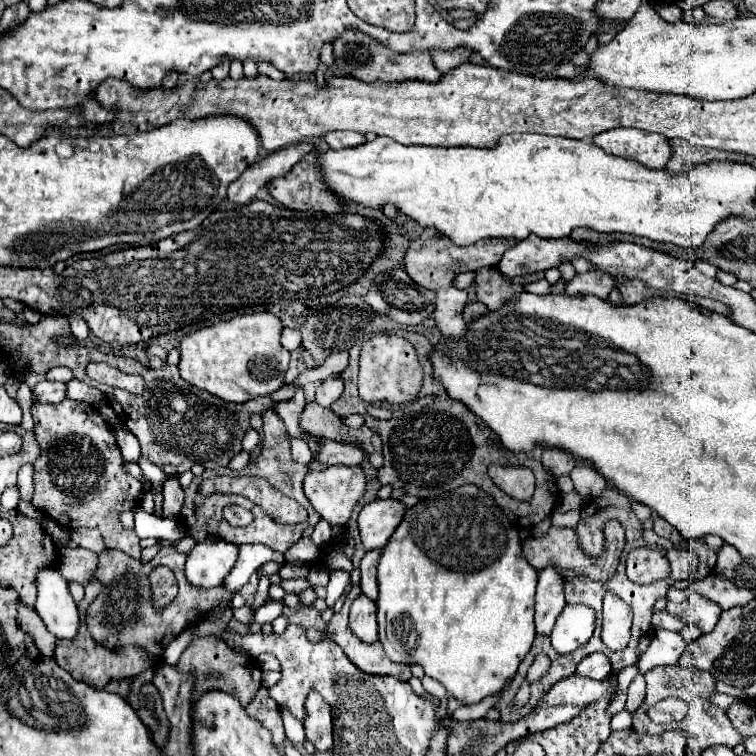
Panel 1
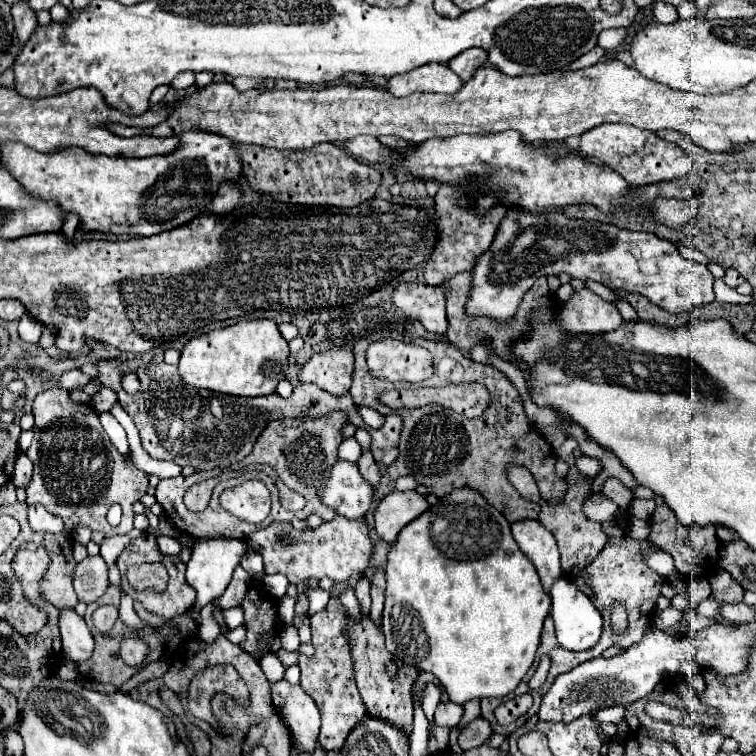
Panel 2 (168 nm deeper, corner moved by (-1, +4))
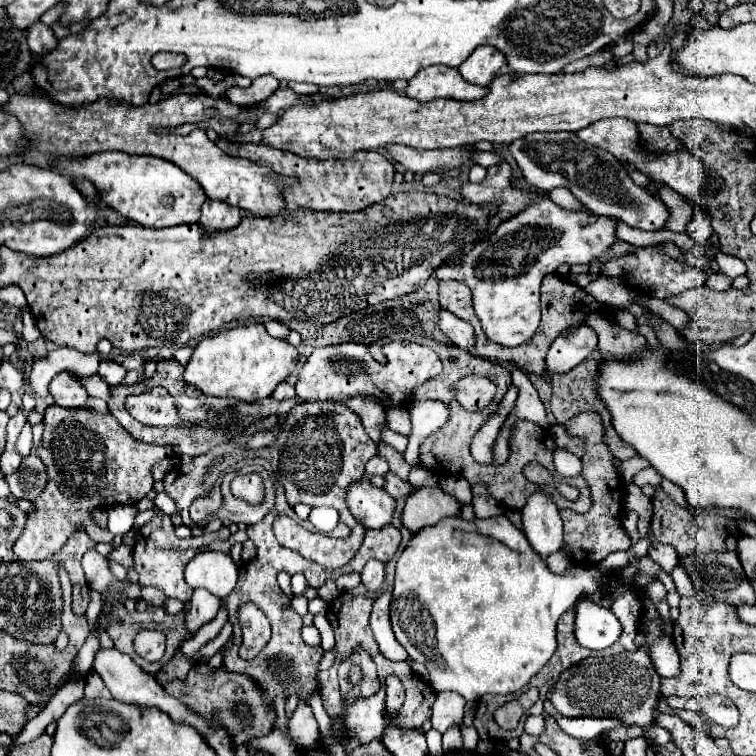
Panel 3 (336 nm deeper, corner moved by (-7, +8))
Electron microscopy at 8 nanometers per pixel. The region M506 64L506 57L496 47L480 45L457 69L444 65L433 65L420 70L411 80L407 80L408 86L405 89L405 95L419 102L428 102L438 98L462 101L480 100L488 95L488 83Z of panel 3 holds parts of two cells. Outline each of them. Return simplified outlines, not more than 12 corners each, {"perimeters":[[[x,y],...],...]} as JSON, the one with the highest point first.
{"perimeters":[[[480,45],[457,69],[487,87],[506,64],[496,47]],[[424,68],[407,80],[405,95],[472,101],[488,88],[458,69]]]}

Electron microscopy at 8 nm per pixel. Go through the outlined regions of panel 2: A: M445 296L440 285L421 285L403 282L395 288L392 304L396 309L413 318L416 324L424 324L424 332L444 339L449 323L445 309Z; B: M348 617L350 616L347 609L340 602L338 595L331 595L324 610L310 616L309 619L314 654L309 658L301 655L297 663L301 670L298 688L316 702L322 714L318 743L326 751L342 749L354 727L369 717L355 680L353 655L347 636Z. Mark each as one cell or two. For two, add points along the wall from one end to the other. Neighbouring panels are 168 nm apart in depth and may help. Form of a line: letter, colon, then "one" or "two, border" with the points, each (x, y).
A: one
B: one

